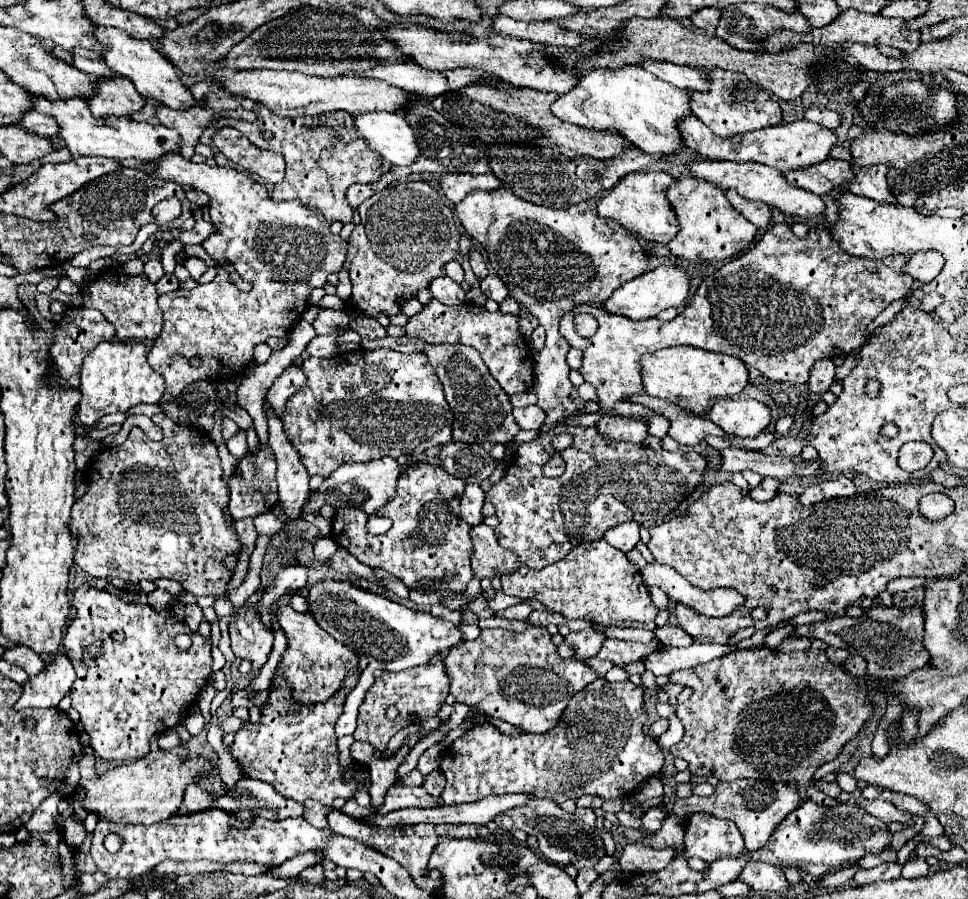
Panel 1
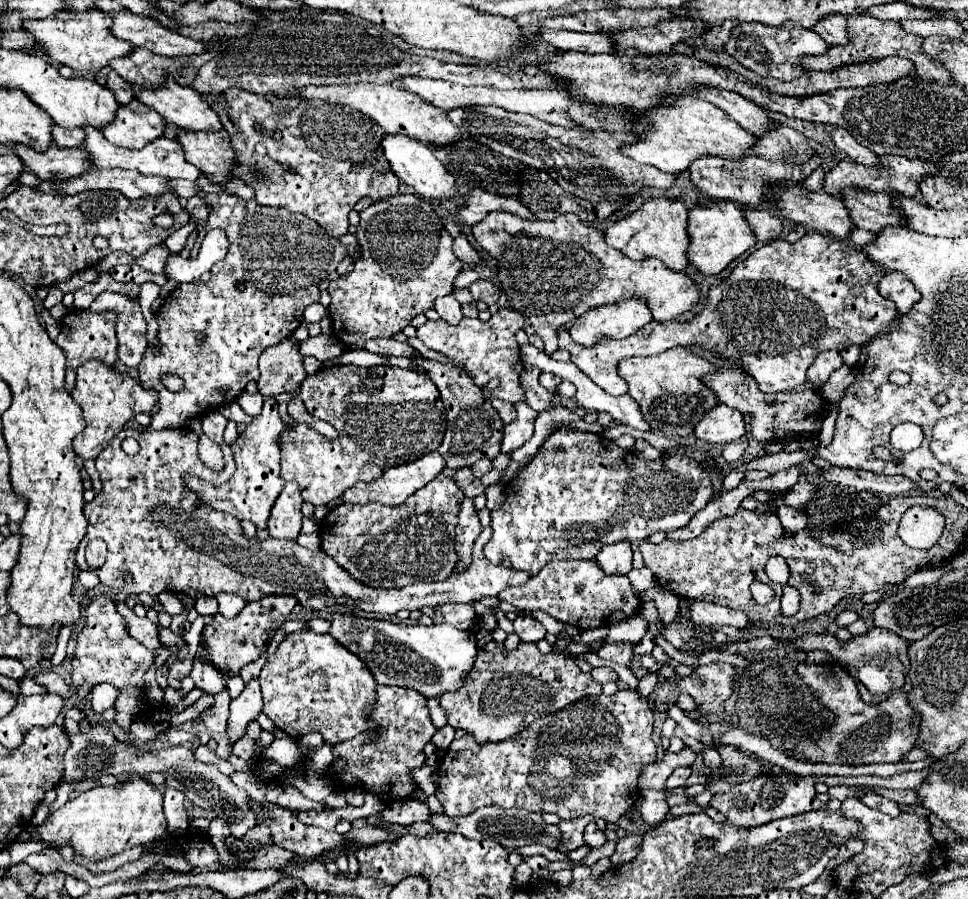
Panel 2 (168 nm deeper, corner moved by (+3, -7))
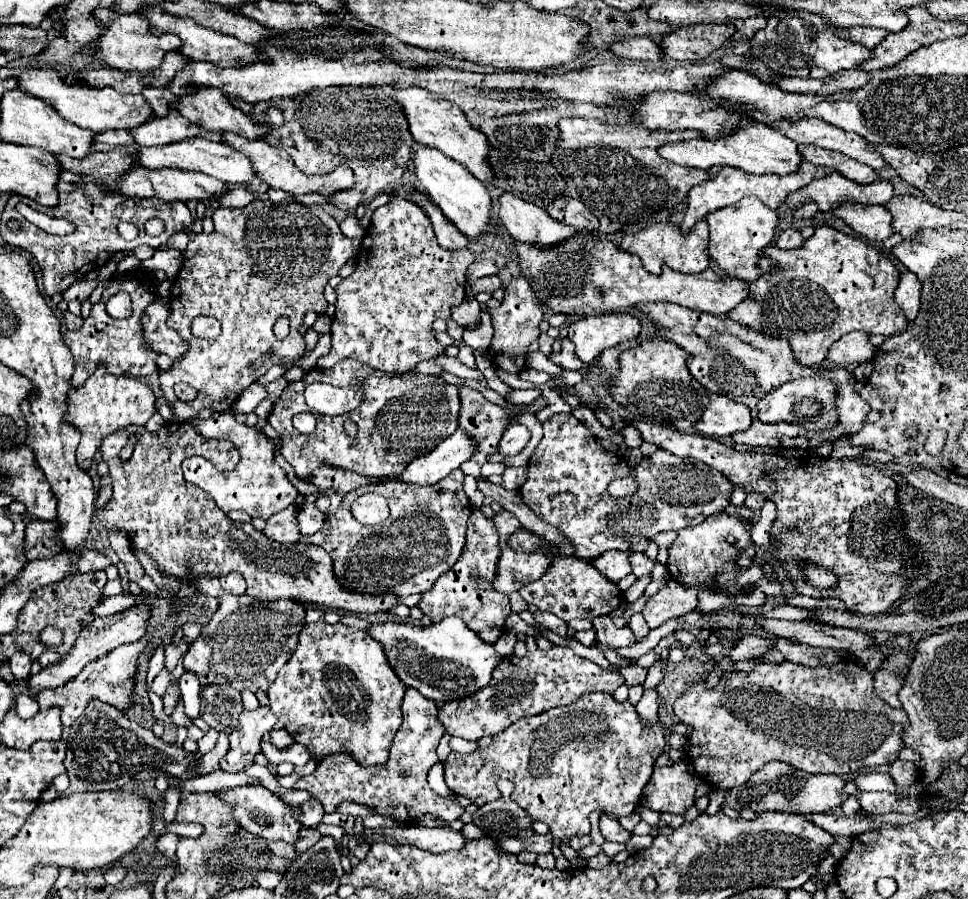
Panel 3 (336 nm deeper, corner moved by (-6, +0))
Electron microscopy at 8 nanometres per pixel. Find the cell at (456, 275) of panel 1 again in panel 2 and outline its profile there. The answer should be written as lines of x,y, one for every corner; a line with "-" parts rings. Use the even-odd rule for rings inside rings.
468,268
468,270
462,270
458,276
456,276
456,280
454,280
454,288
468,288
472,282
476,282
480,276
478,276
478,272
476,270
472,270
472,268

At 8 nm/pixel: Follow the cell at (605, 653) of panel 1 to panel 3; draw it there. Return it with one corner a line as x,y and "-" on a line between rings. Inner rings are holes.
597,617
593,621
593,627
597,631
597,641
605,643
609,647
615,649
623,649
623,647
631,647
635,643
633,631
629,627
615,627
611,617

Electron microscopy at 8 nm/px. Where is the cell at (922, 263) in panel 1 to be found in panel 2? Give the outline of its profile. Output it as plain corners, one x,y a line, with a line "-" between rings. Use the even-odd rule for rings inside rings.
888,272
878,284
878,292
896,304
900,316
904,316
920,300
920,292
900,272

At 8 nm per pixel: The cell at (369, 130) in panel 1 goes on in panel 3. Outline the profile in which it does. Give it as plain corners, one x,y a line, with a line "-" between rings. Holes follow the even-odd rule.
413,141
411,147
415,155
413,157
415,175
417,175
419,185
427,193
427,197
435,205
439,205
443,215
447,215
447,219
451,219
459,227
459,231
463,231
469,239
483,233
485,227
489,225
491,205
493,205
485,185
473,173
469,173
463,165
451,161
451,157
445,157
445,153
439,153
439,149
419,145
417,141

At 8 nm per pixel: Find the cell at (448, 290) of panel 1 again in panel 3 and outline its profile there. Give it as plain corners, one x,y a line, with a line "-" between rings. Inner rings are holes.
469,297
465,299
461,305
457,305
453,311
451,311
451,319
457,323
457,325
469,325
469,323
477,323
481,319
481,305

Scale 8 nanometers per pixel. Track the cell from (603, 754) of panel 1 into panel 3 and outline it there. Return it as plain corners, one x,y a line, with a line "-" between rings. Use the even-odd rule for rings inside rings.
587,693
567,707
555,707
547,713
519,719
497,737
493,737
487,749
475,753
451,751
445,761
445,783
455,795
471,799
475,805
485,805
499,799
497,783
509,779
515,789
511,799
519,803
535,821
549,825
555,839
567,839
571,835
585,835
591,831
589,813
607,811
615,817
631,815
639,801
643,787
647,785
655,759
665,751
665,733
661,721
647,725
629,701
617,703
609,693

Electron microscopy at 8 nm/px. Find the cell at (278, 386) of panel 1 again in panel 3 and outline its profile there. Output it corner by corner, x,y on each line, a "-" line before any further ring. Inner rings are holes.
231,411
213,413
211,419
207,419
207,421
193,419
189,423
193,423
195,429
199,429
199,433
203,433
205,437
227,439
241,451
241,461
237,463
235,471
229,471
229,473
217,471
208,460
201,456
186,458
181,464
184,479
197,485
205,493
209,493
221,511
229,513
235,509
243,509
251,517
269,519
271,515
289,507
299,497
299,491
291,485
285,471
275,463
277,443
273,439
269,439
263,431
259,431
257,427
237,423
235,415

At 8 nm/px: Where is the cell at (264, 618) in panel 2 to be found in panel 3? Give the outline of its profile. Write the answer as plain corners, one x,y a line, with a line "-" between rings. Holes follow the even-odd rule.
199,577
196,581
199,593
219,599
219,609
211,617
207,625
203,625
201,635
191,643
185,655
185,669
193,671
201,685
209,683
227,683
237,691
249,689
267,691
275,681
279,669
289,661
293,649
297,647
297,635
303,627
305,609
299,601
255,601
247,595
235,597
219,587
219,579
-
257,611
275,611
283,617
267,617
255,615

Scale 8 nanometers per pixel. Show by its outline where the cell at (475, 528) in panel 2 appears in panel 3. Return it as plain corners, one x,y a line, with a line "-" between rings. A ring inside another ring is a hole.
473,509
467,523
467,541
459,561
435,581
431,591
423,593
423,599
417,605
425,615
431,617
433,623
455,615
461,617
467,627
473,629
479,637
483,637
483,641
495,643
499,639
499,635
505,631
505,619
511,613
511,605
507,595
497,593
491,587
491,579
495,577
495,565
499,559
497,541
499,535
493,521
485,517
479,509

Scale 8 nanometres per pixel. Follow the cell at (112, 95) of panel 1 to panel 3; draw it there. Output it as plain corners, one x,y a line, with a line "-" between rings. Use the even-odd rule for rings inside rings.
169,109
163,117
151,117
147,125
137,125
135,129
129,129
129,133
135,137
139,145
165,145
173,141
181,141
187,137
197,137
199,127
191,121
187,121
177,109

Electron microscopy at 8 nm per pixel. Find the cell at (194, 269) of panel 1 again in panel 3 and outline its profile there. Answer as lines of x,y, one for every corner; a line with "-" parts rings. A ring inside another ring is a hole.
157,249
157,253
151,259
143,261
141,267
147,271
161,269
167,273
167,279
173,281
181,269
181,263
183,263
183,251
179,251
179,249
167,249
167,251

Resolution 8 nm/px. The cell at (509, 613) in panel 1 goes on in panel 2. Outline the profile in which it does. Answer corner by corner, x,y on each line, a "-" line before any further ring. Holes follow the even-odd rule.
518,616
514,620
514,630
522,642
538,642
538,640
546,638
544,626
530,616

